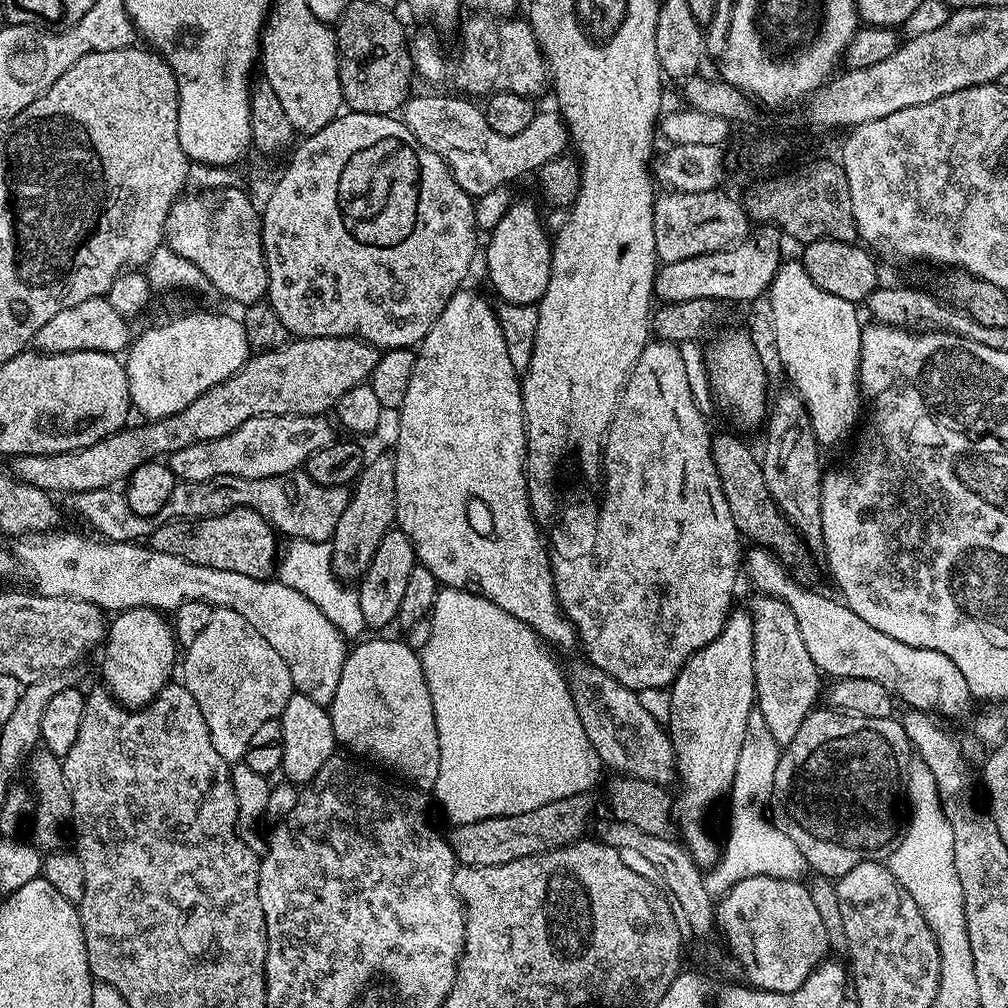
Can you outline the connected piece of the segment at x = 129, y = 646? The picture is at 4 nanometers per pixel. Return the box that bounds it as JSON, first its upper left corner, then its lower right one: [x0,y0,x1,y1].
[103,608,178,708]

